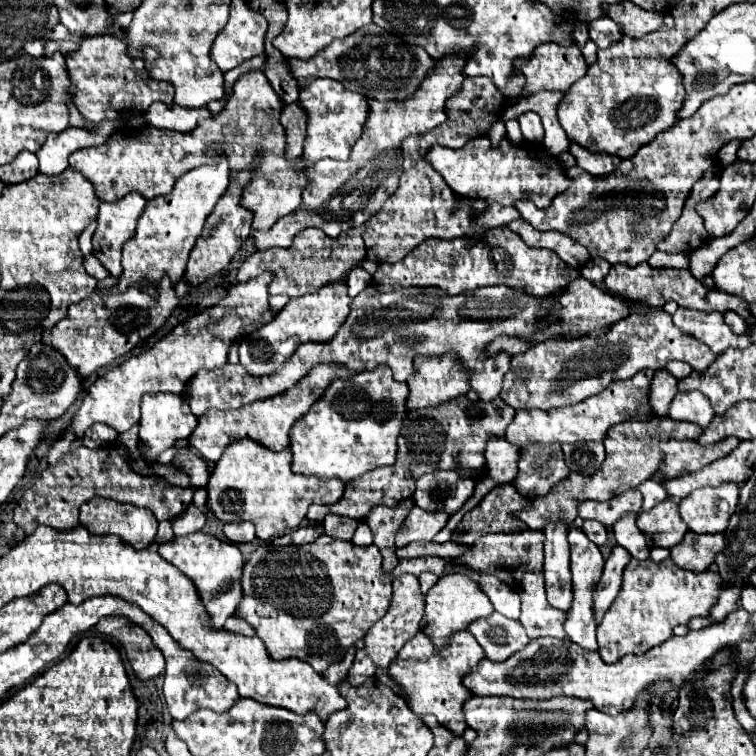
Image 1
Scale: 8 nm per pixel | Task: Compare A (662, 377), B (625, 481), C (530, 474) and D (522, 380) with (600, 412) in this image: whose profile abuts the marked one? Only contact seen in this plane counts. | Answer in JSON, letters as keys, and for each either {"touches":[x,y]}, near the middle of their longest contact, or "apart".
{"A":{"touches":[649,396]},"B":{"touches":[628,420]},"C":{"touches":[540,443]},"D":{"touches":[588,396]}}

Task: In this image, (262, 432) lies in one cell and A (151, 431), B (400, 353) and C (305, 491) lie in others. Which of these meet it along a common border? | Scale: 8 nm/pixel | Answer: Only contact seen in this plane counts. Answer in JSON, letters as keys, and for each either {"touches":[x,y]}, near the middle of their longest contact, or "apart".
{"A":{"touches":[193,429]},"B":{"touches":[280,392]},"C":{"touches":[255,442]}}

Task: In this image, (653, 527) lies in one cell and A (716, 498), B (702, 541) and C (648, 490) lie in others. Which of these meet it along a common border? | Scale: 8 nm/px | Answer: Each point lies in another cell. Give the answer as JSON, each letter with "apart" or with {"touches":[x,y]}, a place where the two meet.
{"A":{"touches":[681,517]},"B":{"touches":[680,542]},"C":{"touches":[655,505]}}

